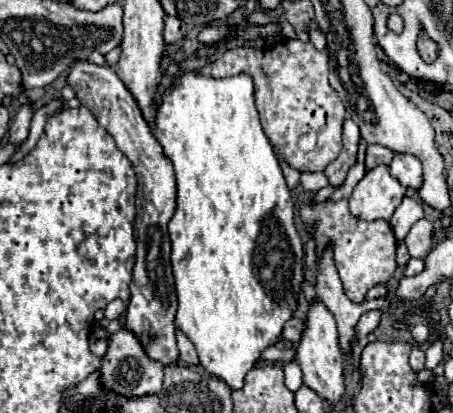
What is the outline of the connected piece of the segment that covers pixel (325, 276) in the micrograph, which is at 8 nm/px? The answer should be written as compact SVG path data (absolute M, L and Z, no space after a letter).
M326 250L324 256L318 260L318 280L316 280L316 294L324 302L324 306L334 314L340 334L340 348L344 356L352 356L352 342L356 338L356 324L364 312L370 310L387 311L391 307L387 298L378 297L372 302L354 304L342 292L342 282L336 274L332 252Z

